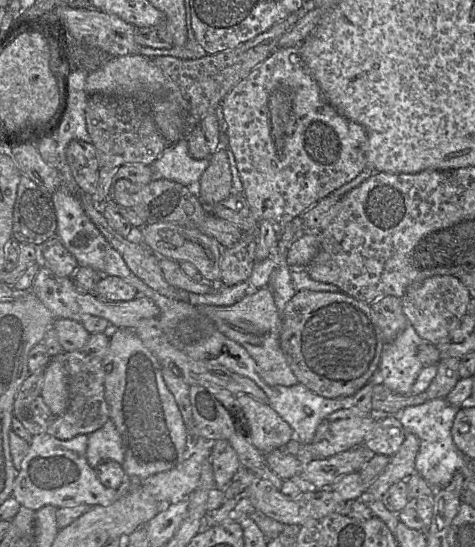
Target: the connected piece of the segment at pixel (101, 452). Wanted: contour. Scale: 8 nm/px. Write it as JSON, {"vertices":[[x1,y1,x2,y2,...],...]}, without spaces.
{"vertices":[[111,419,88,435,86,457,93,468,107,461,115,461,122,465,125,458,122,439]]}

